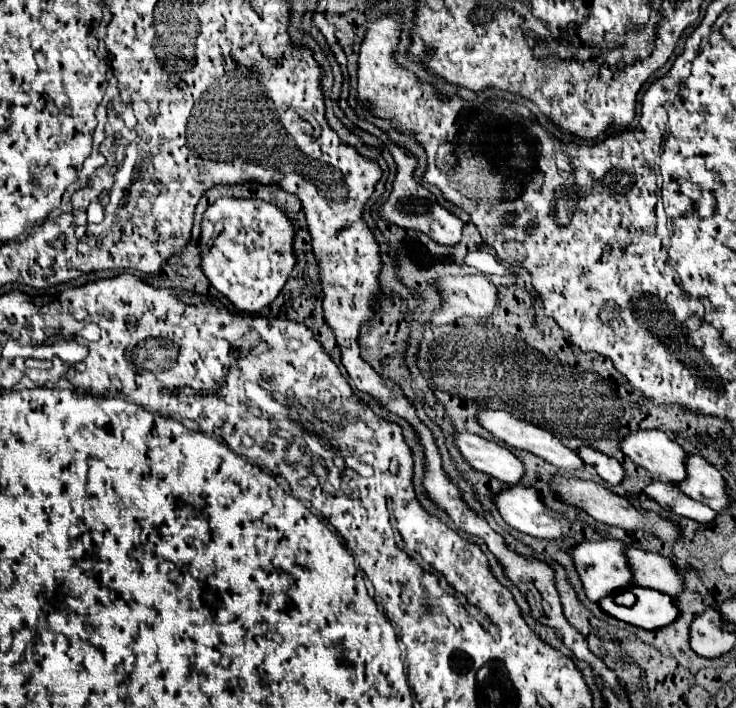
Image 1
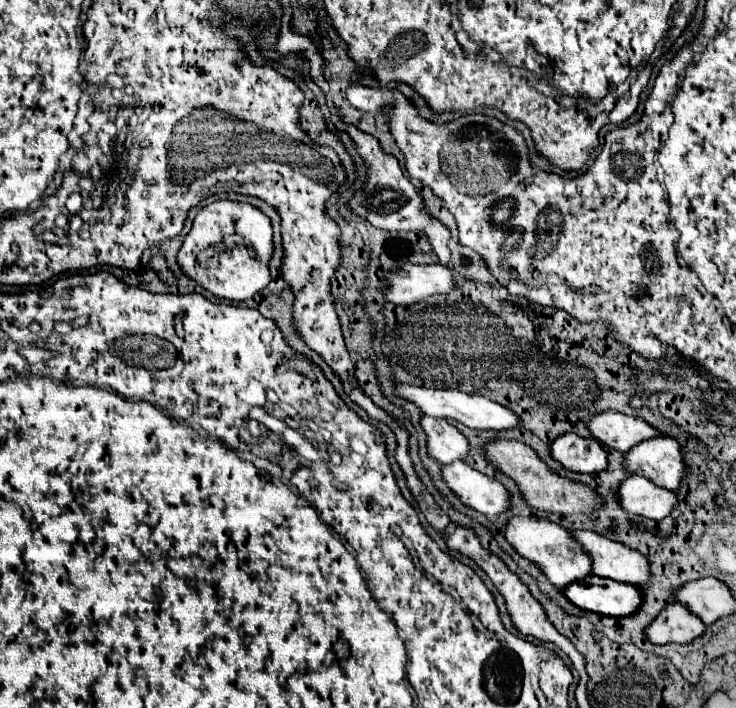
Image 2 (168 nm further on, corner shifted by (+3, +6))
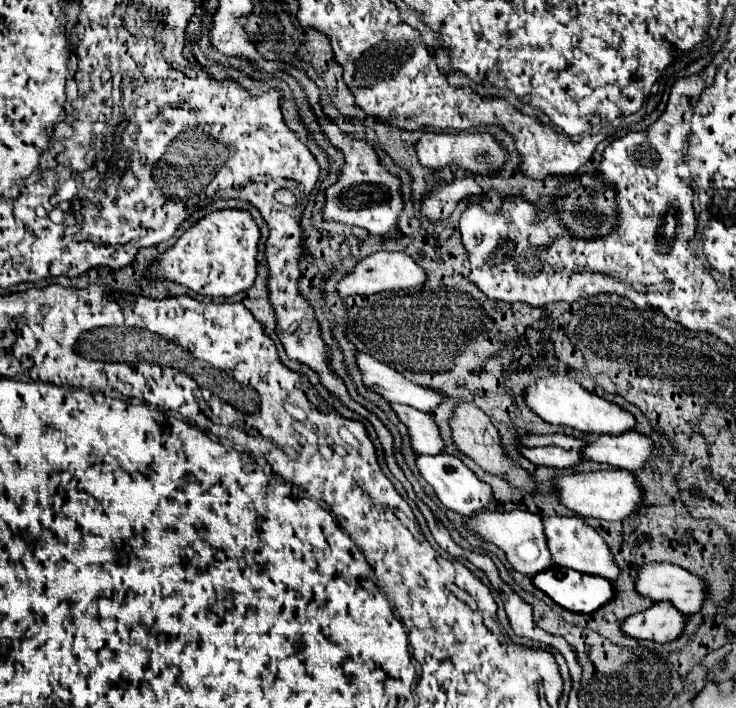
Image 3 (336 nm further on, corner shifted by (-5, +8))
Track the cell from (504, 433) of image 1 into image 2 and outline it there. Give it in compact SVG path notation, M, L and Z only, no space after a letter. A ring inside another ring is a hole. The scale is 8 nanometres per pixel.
M399 384L397 386L397 394L401 398L407 398L411 402L415 402L423 414L427 416L435 416L435 418L451 418L457 420L469 428L475 430L513 430L519 428L519 416L513 414L513 410L507 410L505 406L485 398L485 396L471 396L471 394L463 394L459 390L433 390L433 388L417 388L417 386L409 386L409 384Z

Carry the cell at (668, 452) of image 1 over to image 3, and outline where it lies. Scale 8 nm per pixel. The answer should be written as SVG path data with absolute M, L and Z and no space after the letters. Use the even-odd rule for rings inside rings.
M549 374L549 376L537 378L525 388L525 400L531 412L535 412L547 424L569 426L585 434L621 434L625 430L635 428L635 418L629 412L621 410L617 404L593 392L587 392L581 384L577 384L565 374Z

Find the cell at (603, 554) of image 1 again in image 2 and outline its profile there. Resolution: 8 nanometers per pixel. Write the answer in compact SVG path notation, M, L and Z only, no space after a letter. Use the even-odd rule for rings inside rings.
M513 516L507 522L505 538L521 556L539 564L543 568L543 572L547 574L547 578L559 588L569 586L571 582L579 582L579 578L591 576L591 558L587 558L587 552L583 550L583 546L579 546L579 542L575 542L575 538L571 538L571 532L555 522L539 520L539 518L531 518L531 516L529 518Z

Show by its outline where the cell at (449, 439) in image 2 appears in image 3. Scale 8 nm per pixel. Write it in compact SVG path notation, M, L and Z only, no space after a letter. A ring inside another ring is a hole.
M391 404L391 408L399 416L399 420L407 426L411 448L415 450L415 454L431 454L431 456L441 454L443 440L439 436L439 428L435 426L429 414L419 412L405 404Z

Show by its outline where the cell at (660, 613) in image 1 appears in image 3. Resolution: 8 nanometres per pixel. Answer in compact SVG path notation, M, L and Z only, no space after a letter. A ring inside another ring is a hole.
M551 566L547 572L537 572L531 580L535 588L545 592L553 602L579 614L595 612L615 594L609 580L559 566Z

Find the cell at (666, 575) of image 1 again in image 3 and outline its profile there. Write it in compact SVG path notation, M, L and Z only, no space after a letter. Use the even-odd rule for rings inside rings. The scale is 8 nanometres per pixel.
M553 516L553 518L543 518L543 532L547 536L547 548L551 552L551 560L555 566L561 568L571 568L581 574L591 574L591 576L601 576L607 580L615 580L619 576L619 568L613 562L613 556L603 542L601 534L591 528L583 518L563 518L563 516Z

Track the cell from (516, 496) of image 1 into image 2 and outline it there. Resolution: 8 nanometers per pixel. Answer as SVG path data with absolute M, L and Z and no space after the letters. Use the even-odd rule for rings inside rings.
M453 462L443 466L443 478L461 498L461 502L475 508L477 512L487 516L499 516L509 512L511 496L507 488L495 478L473 470L469 464Z

